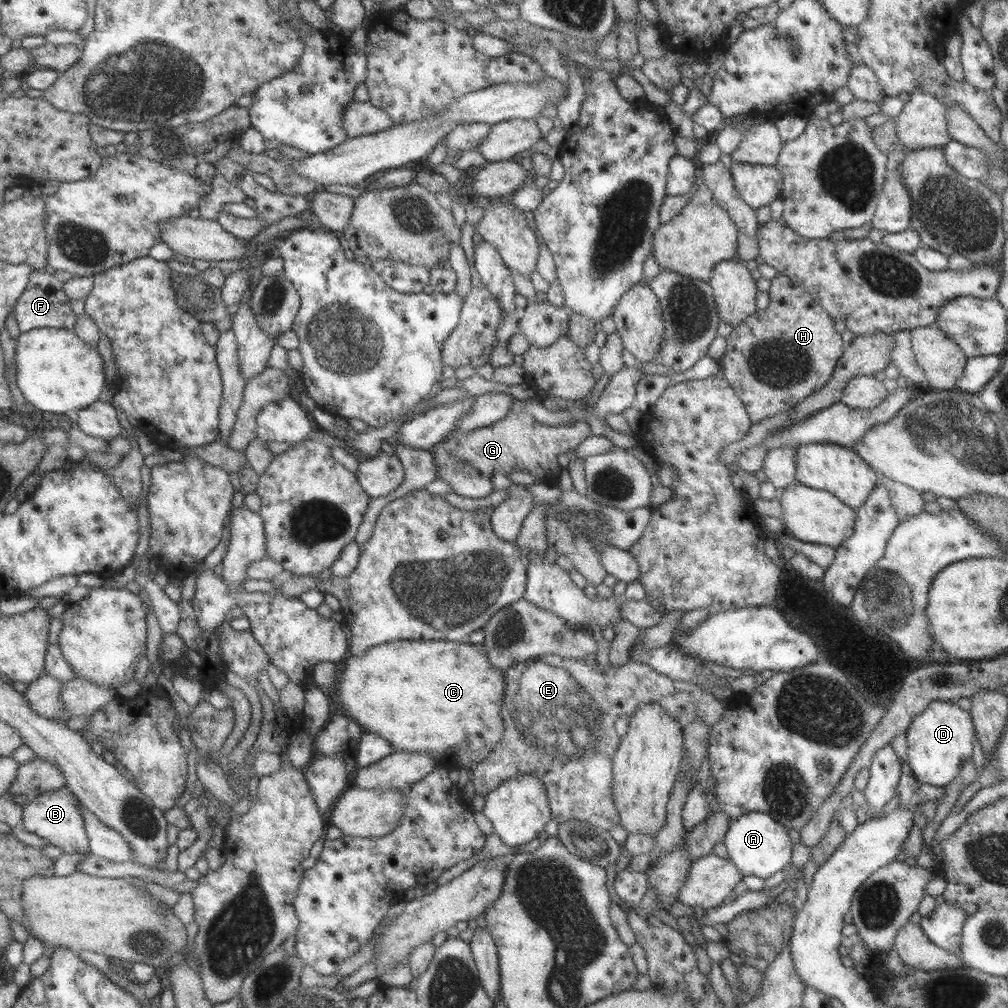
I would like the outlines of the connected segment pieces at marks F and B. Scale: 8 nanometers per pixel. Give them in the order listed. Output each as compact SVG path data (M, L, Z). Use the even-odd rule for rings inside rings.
M43 270L33 271L29 274L24 291L19 295L12 308L13 318L20 334L35 328L71 330L75 326L77 316L73 315L69 307L70 299L65 296L62 284L63 282Z
M65 785L55 791L37 793L29 797L26 804L23 804L20 823L23 825L23 830L47 840L51 846L61 848L63 854L87 852L88 856L90 854L88 838L83 827L81 813L79 813L79 805L79 801Z

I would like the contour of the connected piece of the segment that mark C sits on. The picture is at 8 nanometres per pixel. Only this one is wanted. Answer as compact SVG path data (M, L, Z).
M394 640L368 648L363 656L348 654L338 670L332 696L337 707L359 724L363 732L377 734L389 742L392 751L427 753L437 767L472 771L503 738L503 722L499 718L500 699L505 689L503 671L491 666L482 644Z

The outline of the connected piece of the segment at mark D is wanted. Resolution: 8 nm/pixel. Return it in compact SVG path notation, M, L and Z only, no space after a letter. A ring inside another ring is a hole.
M933 700L915 716L906 731L907 764L913 776L923 784L944 787L959 772L961 765L972 755L974 726L969 711L961 710L951 701Z

